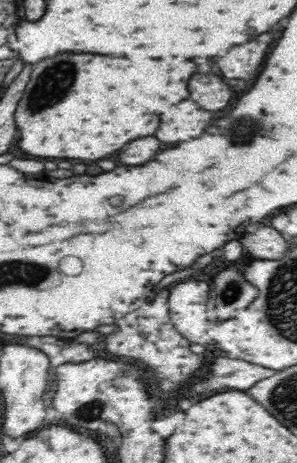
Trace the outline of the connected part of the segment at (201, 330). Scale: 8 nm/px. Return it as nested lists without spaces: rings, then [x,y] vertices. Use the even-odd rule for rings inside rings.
[[[201,280],[175,284],[168,294],[171,322],[191,343],[210,343],[207,329],[212,324],[207,310],[209,288]]]

